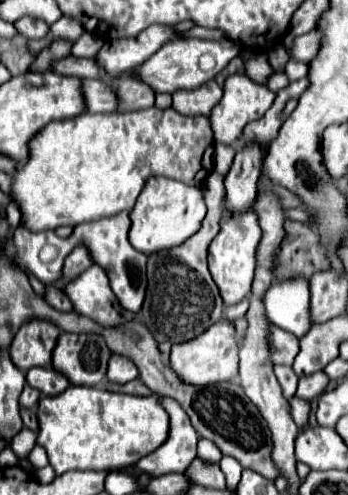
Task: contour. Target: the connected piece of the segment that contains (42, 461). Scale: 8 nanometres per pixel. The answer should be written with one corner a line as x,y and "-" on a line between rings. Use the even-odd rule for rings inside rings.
35,445
35,447
33,447
33,451
27,455
27,459
31,461
31,465
33,465
35,469
41,469
41,467
45,467
45,465
47,465
45,449
43,449
43,447
39,447
39,445

